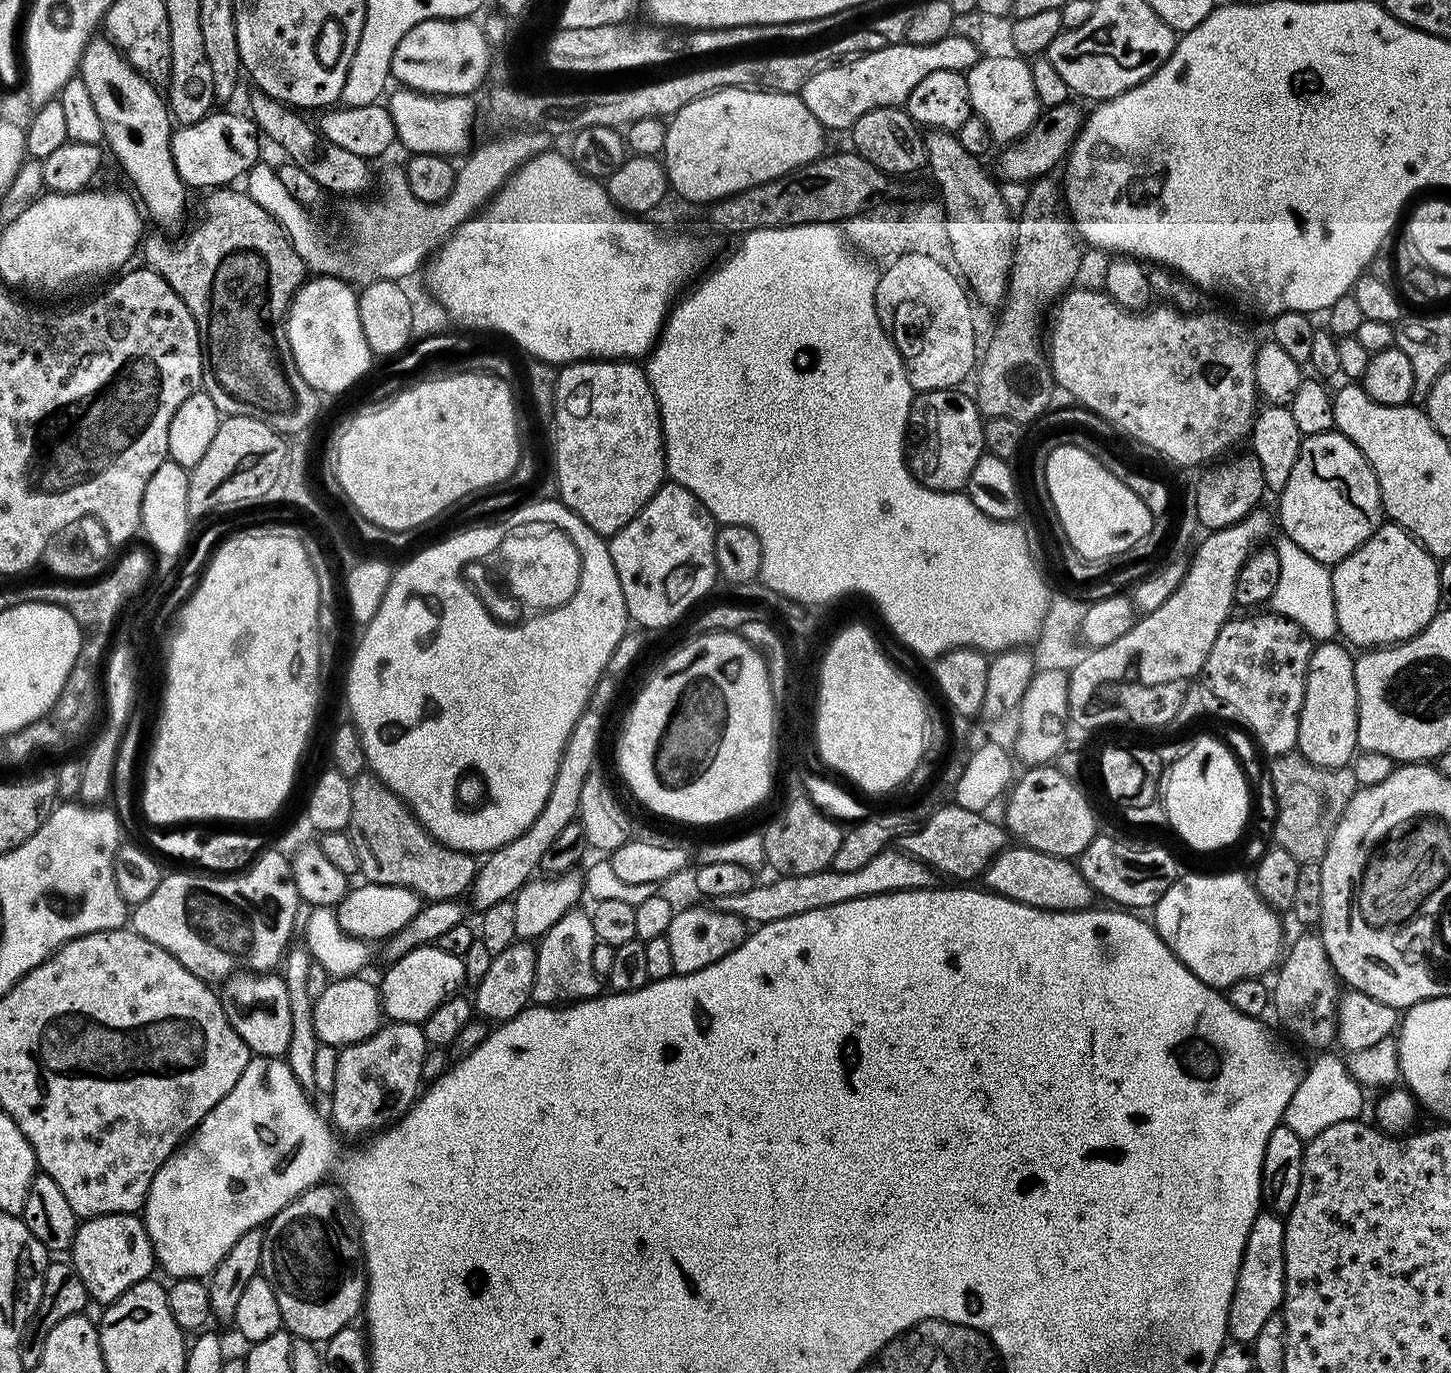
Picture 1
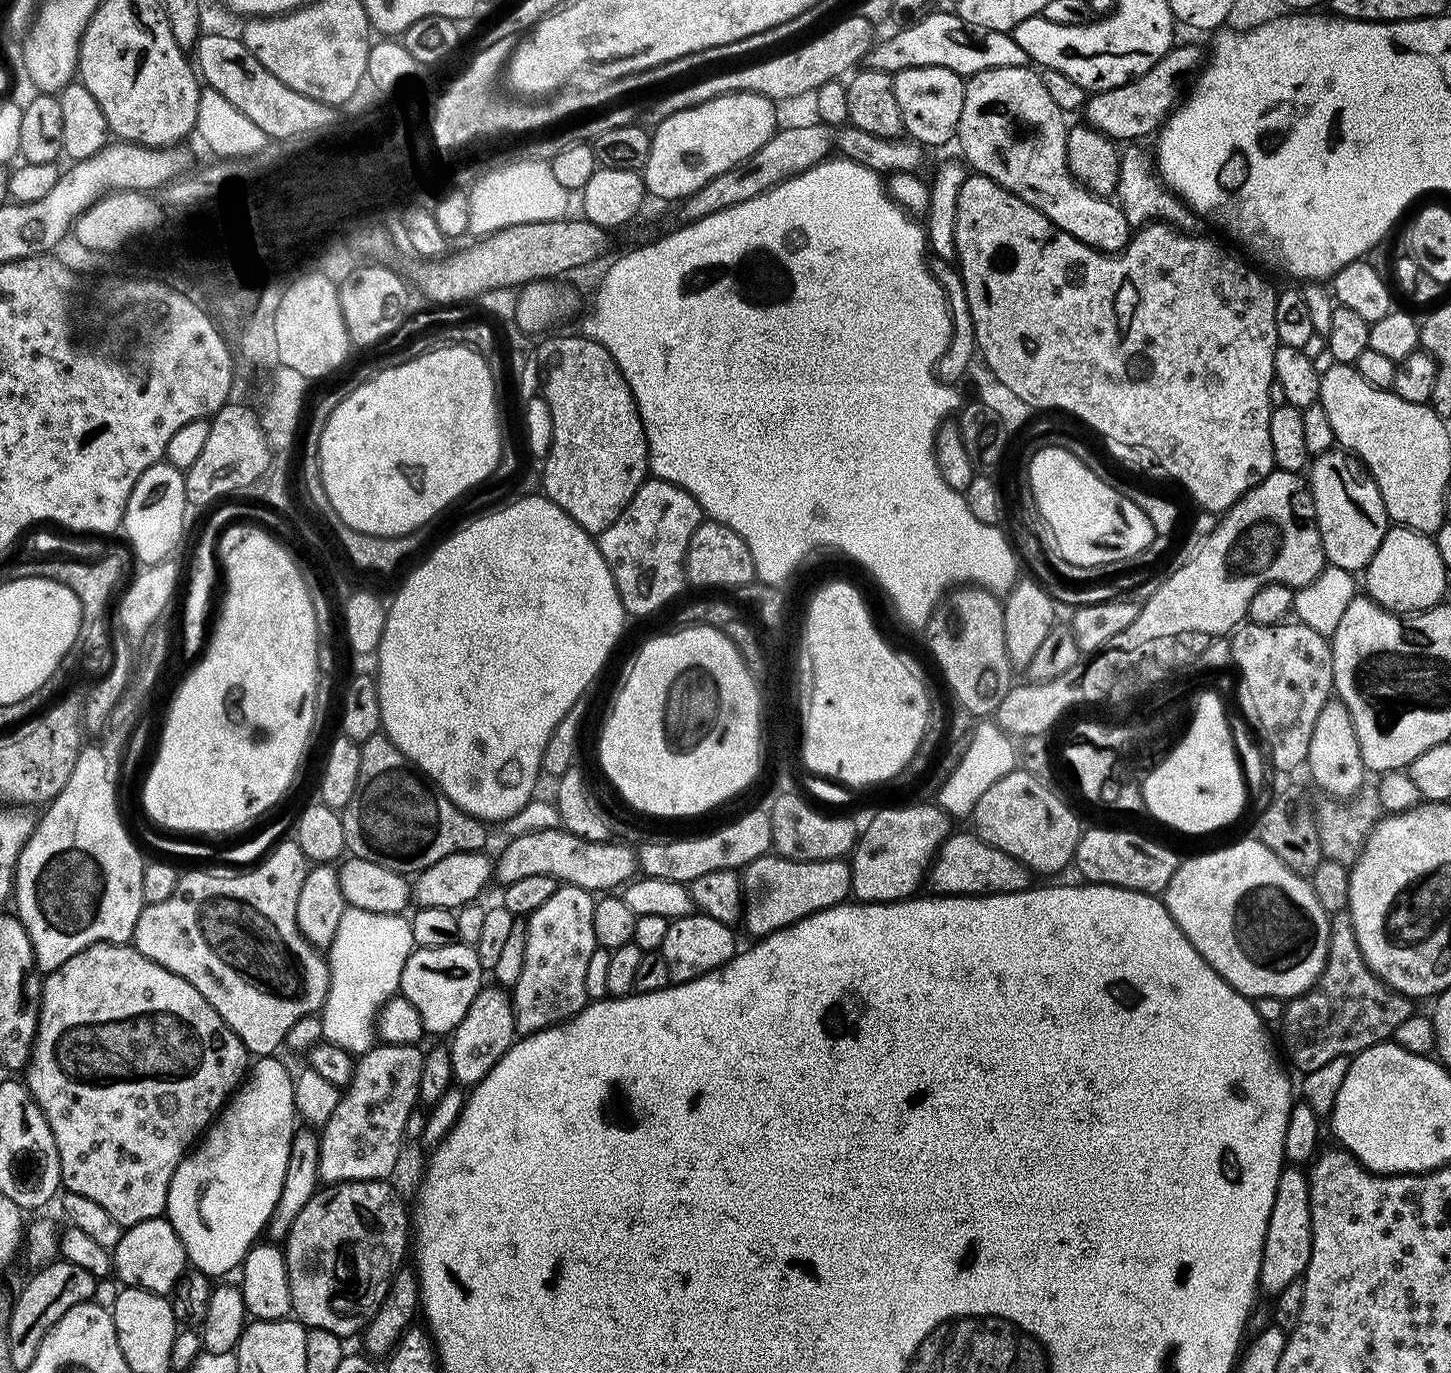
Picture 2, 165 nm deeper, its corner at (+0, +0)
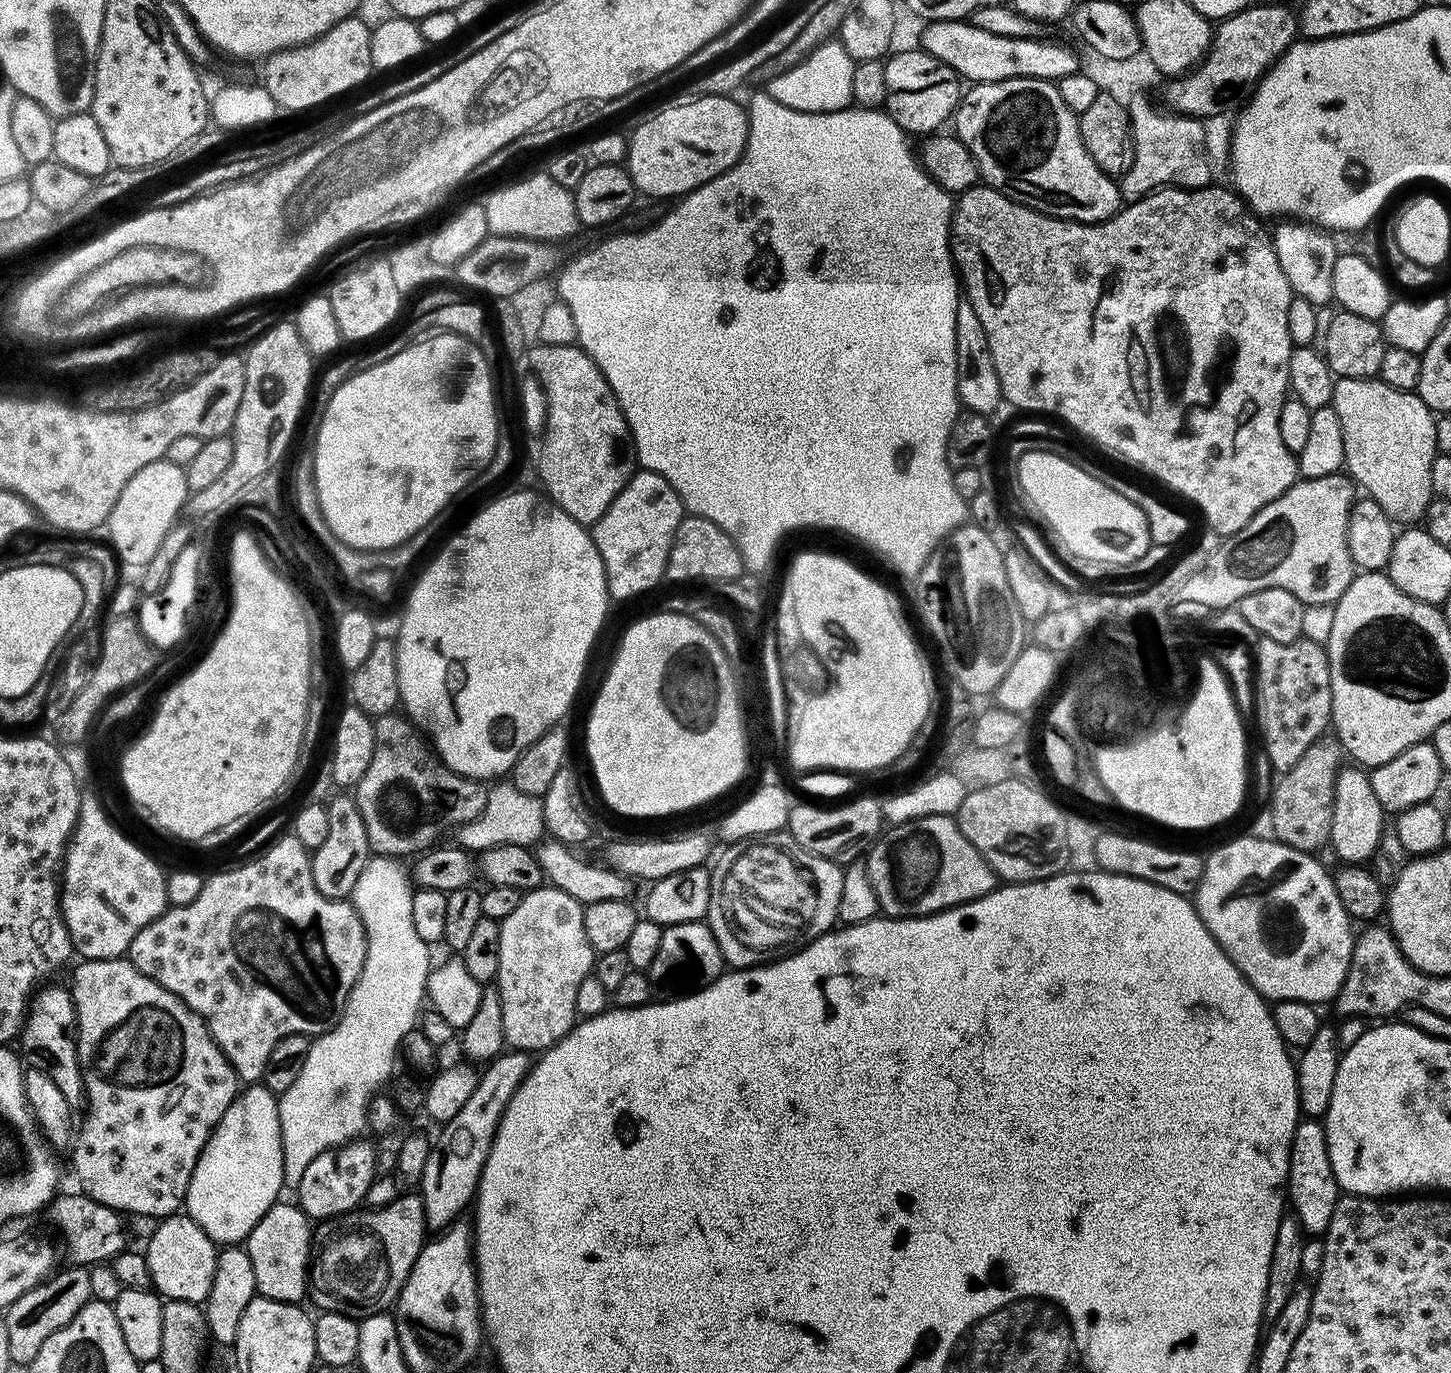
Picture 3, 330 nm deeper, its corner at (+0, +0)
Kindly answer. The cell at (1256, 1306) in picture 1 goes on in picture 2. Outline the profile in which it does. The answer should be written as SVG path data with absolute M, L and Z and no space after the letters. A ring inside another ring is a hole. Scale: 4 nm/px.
M1286 1166L1280 1171L1278 1190L1274 1194L1274 1206L1270 1210L1270 1222L1266 1226L1266 1242L1262 1246L1259 1291L1274 1298L1290 1282L1303 1277L1310 1262L1312 1249L1312 1223L1310 1222L1310 1186L1308 1173L1300 1166Z

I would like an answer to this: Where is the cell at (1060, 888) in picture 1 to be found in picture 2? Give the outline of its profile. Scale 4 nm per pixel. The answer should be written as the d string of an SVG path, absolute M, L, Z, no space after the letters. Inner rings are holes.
M953 831L932 860L926 880L928 884L932 883L933 893L941 896L983 896L997 892L1024 892L1030 887L1030 869L1026 865L968 832Z

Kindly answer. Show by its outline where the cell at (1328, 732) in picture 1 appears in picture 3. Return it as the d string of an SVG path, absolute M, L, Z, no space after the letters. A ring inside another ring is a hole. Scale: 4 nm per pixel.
M1360 766L1341 767L1334 786L1334 814L1332 815L1332 838L1330 848L1336 851L1341 865L1367 865L1379 849L1379 842L1386 831L1384 807L1374 795L1368 781L1369 773Z

